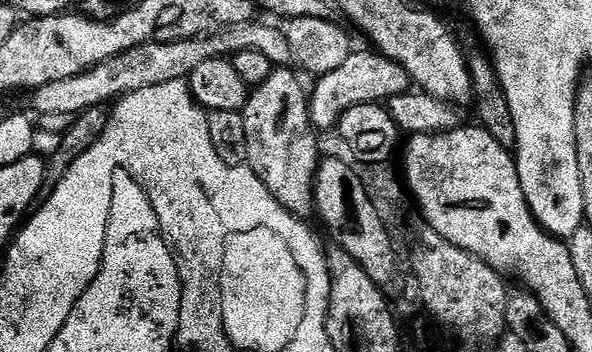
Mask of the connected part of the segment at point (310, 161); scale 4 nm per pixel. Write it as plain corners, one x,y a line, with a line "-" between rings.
274,69
263,85
252,88
245,110
241,112
247,124
247,166
285,210
298,217
309,217
305,215
315,211
317,172
323,152
309,116
307,87
305,91
300,77
289,70
293,69

